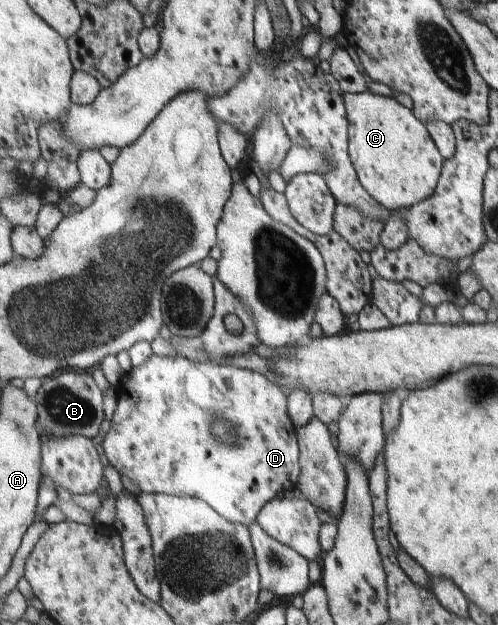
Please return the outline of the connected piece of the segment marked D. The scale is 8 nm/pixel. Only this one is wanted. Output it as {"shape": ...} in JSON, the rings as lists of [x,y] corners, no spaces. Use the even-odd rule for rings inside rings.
{"shape":[[[153,354],[149,361],[143,365],[131,367],[128,374],[121,382],[121,388],[118,390],[118,406],[111,420],[110,429],[103,441],[104,453],[109,461],[121,475],[127,476],[133,483],[147,493],[173,494],[176,496],[200,497],[209,502],[221,515],[224,515],[229,521],[242,523],[250,526],[257,522],[261,510],[278,495],[281,496],[285,489],[297,487],[302,473],[300,462],[300,440],[298,437],[298,428],[290,415],[288,414],[288,395],[281,387],[274,384],[265,374],[257,370],[238,368],[229,364],[216,362],[194,362],[184,355],[161,357]],[[223,417],[237,431],[235,439],[231,442],[223,442],[212,433],[212,423],[215,418]]]}

